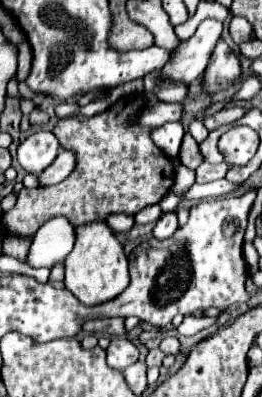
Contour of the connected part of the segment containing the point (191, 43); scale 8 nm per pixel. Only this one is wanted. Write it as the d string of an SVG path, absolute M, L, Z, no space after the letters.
M205 18L199 24L197 32L187 42L181 42L177 46L177 52L171 52L171 58L163 70L163 76L191 84L199 74L205 72L209 58L213 54L213 48L221 38L221 30L223 30L223 24L219 20Z

